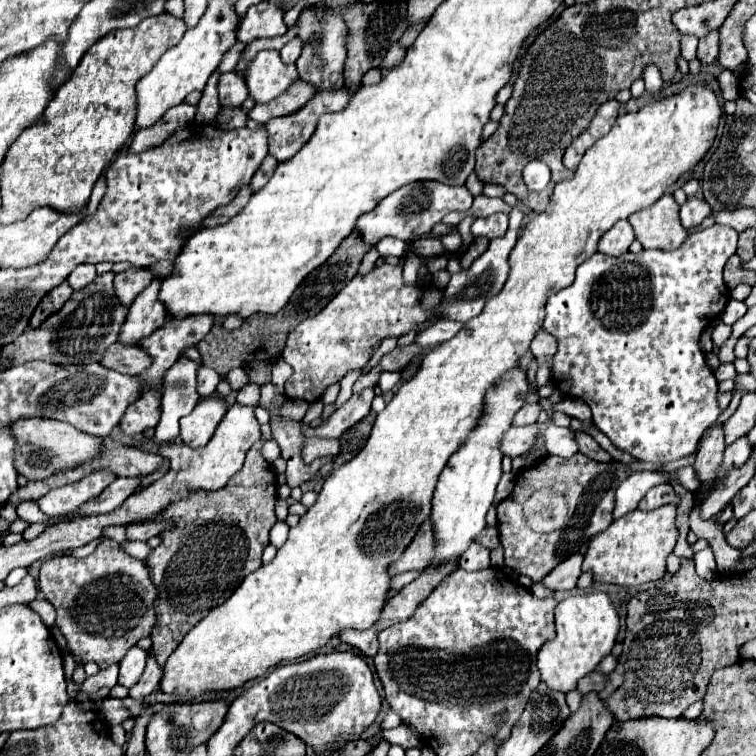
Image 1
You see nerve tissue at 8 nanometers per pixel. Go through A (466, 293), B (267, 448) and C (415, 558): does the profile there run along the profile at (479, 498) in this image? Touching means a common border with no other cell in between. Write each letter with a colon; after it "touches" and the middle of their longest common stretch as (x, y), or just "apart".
A: apart
B: apart
C: touches (435, 541)

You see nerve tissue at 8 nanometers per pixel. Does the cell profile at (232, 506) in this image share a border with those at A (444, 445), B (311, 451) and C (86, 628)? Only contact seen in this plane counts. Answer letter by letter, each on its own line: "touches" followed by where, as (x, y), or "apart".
A: touches (210, 611)
B: apart
C: touches (156, 595)

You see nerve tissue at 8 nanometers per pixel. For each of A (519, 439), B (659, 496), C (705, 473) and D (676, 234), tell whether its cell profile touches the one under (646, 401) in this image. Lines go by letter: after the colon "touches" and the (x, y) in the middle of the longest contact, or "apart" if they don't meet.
A: apart
B: apart
C: touches (699, 442)
D: touches (666, 249)

